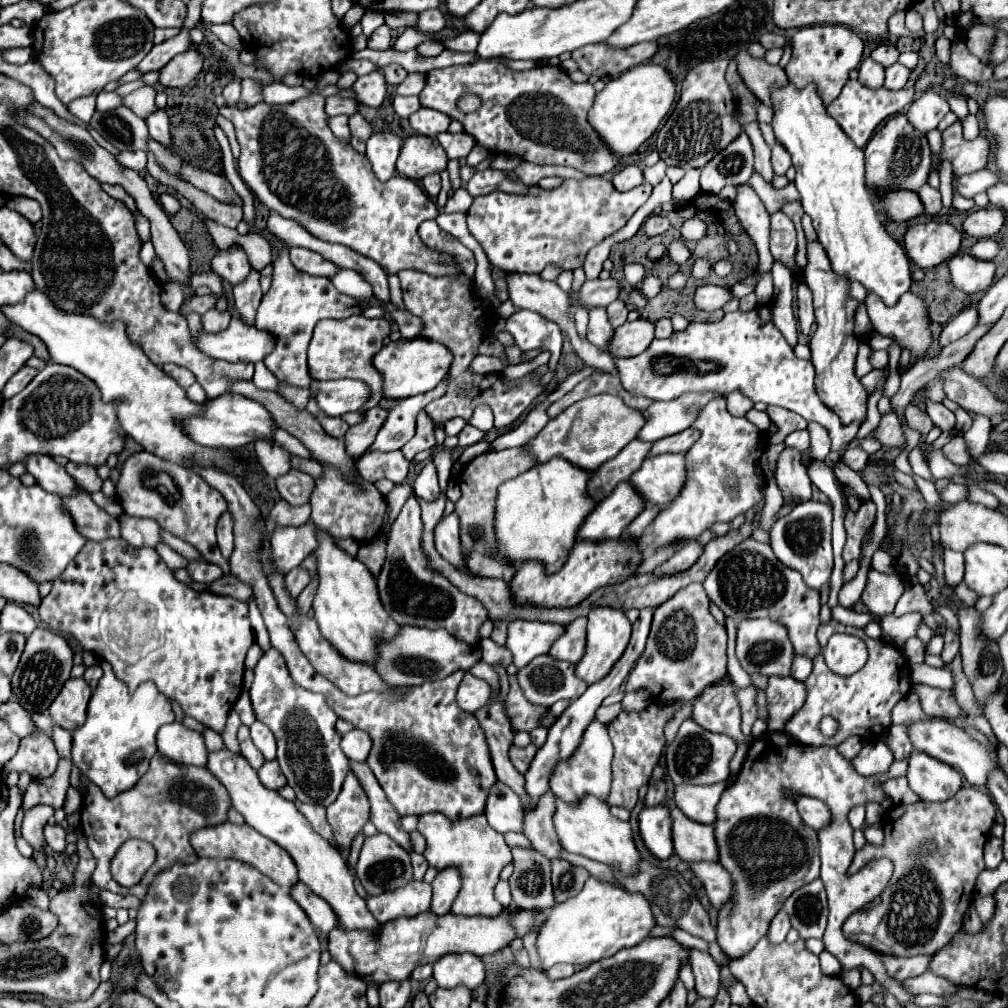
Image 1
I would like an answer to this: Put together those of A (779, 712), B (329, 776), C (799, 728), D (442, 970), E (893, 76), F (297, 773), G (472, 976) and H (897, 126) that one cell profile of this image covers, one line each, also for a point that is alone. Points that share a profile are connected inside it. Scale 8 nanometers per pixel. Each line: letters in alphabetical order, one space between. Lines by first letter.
A
B F
C
D G
E
H

